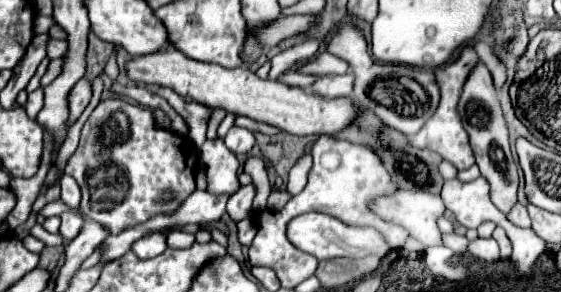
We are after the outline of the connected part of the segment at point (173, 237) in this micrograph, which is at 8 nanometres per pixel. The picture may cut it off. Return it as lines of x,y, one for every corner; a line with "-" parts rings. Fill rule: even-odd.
174,230
168,234
168,246
170,248
180,248
180,246
192,246
194,242
194,234
190,232
182,232
182,230

